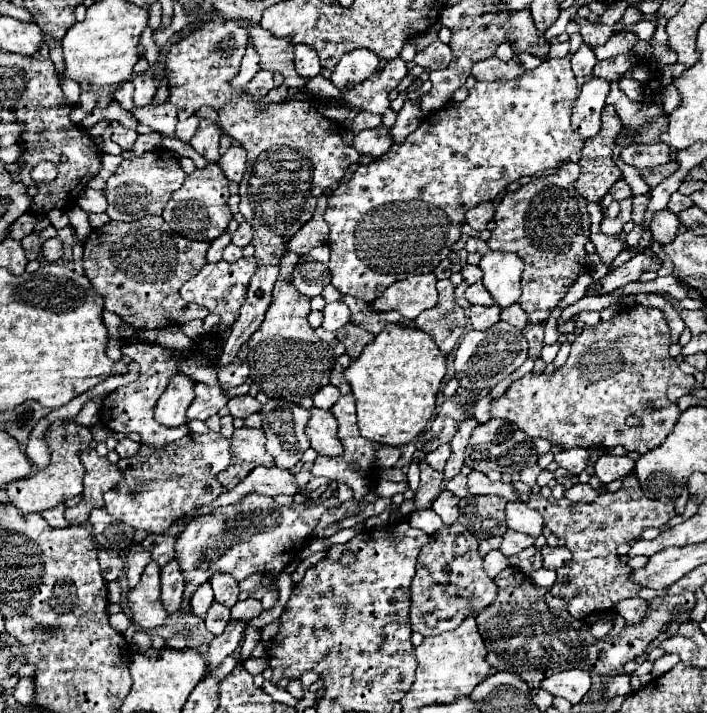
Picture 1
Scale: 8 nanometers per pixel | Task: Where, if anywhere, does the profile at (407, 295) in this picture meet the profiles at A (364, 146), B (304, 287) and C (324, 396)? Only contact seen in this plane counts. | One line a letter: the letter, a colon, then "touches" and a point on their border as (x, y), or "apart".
A: apart
B: apart
C: apart

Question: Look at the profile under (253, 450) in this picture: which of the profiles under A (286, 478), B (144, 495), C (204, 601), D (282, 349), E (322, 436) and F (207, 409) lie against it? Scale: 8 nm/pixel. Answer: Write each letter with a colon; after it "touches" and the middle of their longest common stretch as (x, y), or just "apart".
A: touches (248, 475)
B: touches (225, 467)
C: apart
D: apart
E: apart
F: apart

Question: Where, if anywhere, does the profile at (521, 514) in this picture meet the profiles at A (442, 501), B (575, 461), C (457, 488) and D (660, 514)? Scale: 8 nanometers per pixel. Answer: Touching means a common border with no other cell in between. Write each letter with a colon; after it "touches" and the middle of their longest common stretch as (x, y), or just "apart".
A: apart
B: apart
C: apart
D: touches (538, 511)

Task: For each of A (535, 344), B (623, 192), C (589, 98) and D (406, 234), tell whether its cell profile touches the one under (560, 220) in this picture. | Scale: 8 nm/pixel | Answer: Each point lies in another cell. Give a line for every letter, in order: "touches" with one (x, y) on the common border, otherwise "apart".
A: touches (536, 322)
B: apart
C: apart
D: touches (542, 172)

